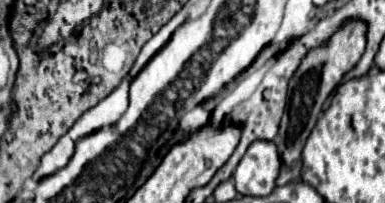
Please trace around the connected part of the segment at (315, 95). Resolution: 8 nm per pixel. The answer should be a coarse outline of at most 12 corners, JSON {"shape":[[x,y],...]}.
{"shape":[[345,20],[289,80],[277,186],[299,178],[323,102],[359,62],[367,24]]}

